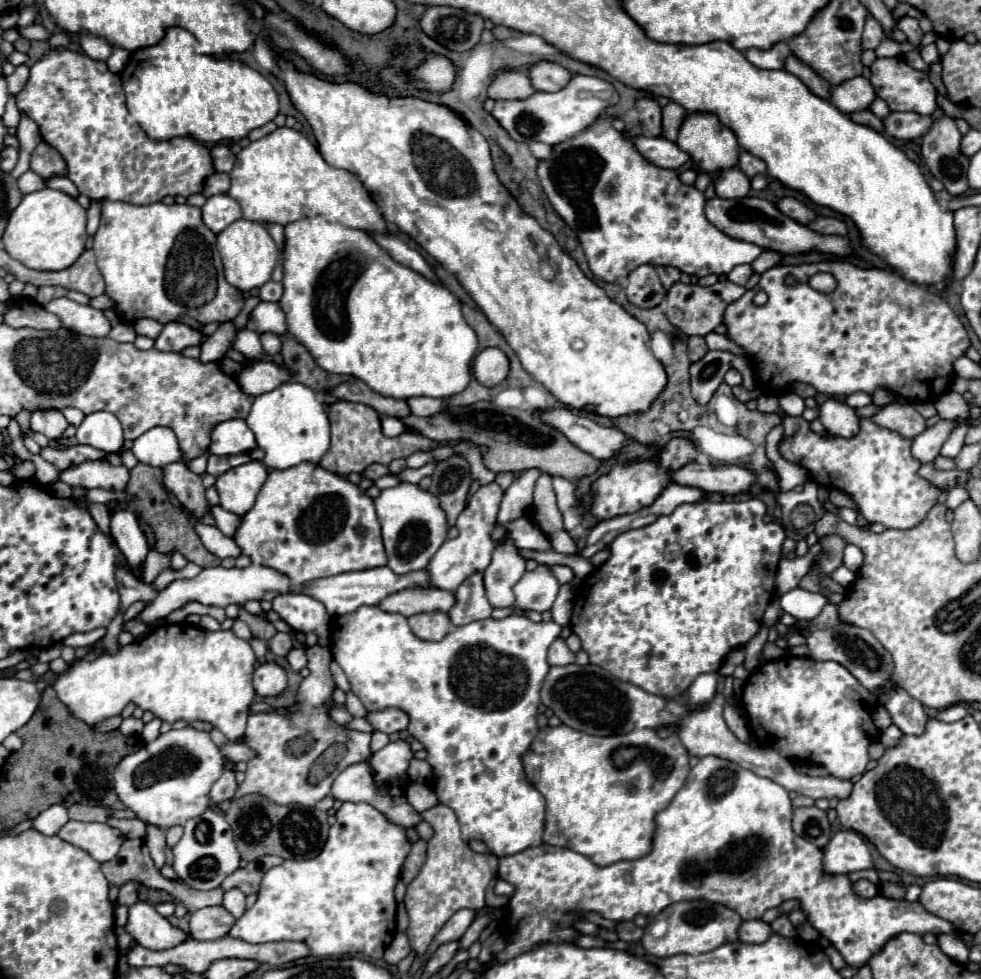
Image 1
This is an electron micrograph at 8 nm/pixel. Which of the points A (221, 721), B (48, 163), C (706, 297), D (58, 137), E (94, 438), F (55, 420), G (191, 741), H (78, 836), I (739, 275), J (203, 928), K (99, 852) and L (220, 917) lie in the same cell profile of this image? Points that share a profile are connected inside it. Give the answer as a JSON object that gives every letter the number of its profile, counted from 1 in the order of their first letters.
{"A":1,"B":2,"C":3,"D":4,"E":5,"F":6,"G":7,"H":8,"I":9,"J":10,"K":8,"L":10}

